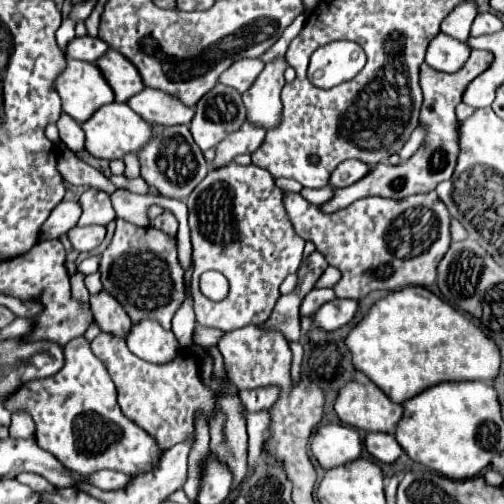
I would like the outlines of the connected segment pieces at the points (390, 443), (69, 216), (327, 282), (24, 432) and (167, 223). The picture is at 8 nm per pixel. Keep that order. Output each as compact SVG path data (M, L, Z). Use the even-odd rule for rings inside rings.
M385 432L367 434L365 448L369 450L371 456L375 456L381 462L395 462L403 454L403 448L395 440L395 436L393 434L385 434Z
M59 202L53 210L51 216L43 222L39 240L51 240L59 238L61 234L67 234L71 228L77 226L77 220L81 216L81 206L79 202Z
M327 268L325 272L323 272L323 276L319 278L319 282L317 282L317 286L323 286L323 288L333 288L335 284L337 284L337 280L341 278L341 272L337 270L337 268Z
M17 412L17 414L13 414L13 418L11 418L9 434L11 434L13 438L31 438L31 436L33 436L33 428L35 428L35 424L33 424L31 416L25 414L25 412Z
M163 210L163 214L159 214L157 218L153 218L151 226L167 232L169 236L177 236L177 218L169 210Z

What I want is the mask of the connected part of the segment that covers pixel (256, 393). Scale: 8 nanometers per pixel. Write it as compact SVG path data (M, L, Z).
M257 388L257 390L241 390L239 398L243 402L243 406L249 412L259 412L259 410L267 410L277 398L279 398L279 388Z

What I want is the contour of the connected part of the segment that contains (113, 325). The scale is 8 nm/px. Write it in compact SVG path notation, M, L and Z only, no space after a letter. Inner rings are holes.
M99 292L93 294L89 298L95 322L101 326L103 332L111 332L111 334L119 334L119 336L127 336L129 328L131 328L131 318L127 316L125 308L113 298L107 296L107 292Z

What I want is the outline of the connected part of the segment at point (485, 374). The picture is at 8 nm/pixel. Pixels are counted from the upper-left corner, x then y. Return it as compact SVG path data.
M419 286L403 288L379 300L371 308L371 312L351 330L345 342L353 354L355 368L365 372L395 402L405 402L415 394L419 394L421 390L427 390L441 382L461 382L461 380L493 382L501 366L499 346L483 330L481 322L473 320L465 312L459 312L449 302L441 300L427 288Z

